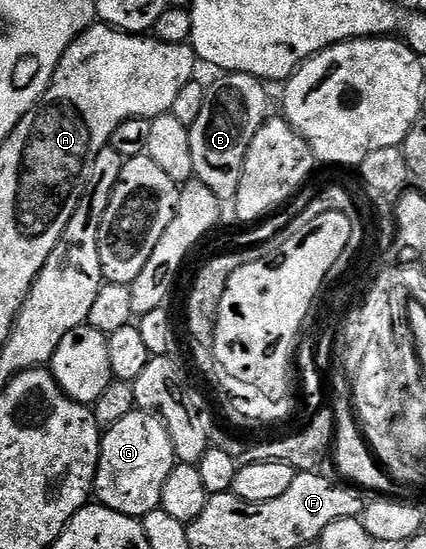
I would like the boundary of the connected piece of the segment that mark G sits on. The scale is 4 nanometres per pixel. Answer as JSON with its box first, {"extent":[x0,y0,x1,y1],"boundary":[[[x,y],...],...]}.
{"extent":[94,411,176,518],"boundary":[[[136,411],[102,435],[102,450],[94,476],[94,493],[101,504],[129,517],[144,518],[162,504],[162,492],[176,458],[168,427],[154,413]]]}

